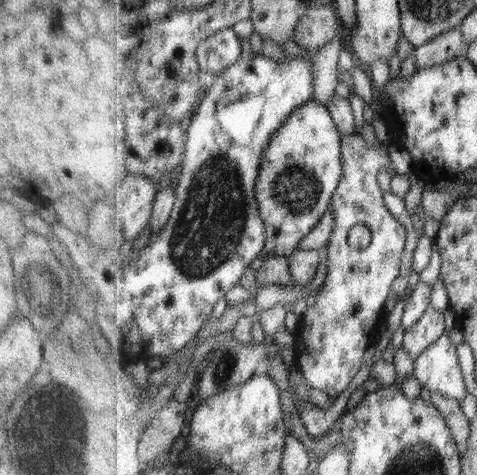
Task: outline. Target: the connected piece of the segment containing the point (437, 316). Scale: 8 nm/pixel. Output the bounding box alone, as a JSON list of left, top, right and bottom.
[403,306,445,359]

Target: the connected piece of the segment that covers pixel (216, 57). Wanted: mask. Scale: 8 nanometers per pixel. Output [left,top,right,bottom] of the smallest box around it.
[196,28,243,75]

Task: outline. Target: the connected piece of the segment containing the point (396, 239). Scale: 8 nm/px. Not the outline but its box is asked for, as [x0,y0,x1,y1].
[293,135,407,400]

